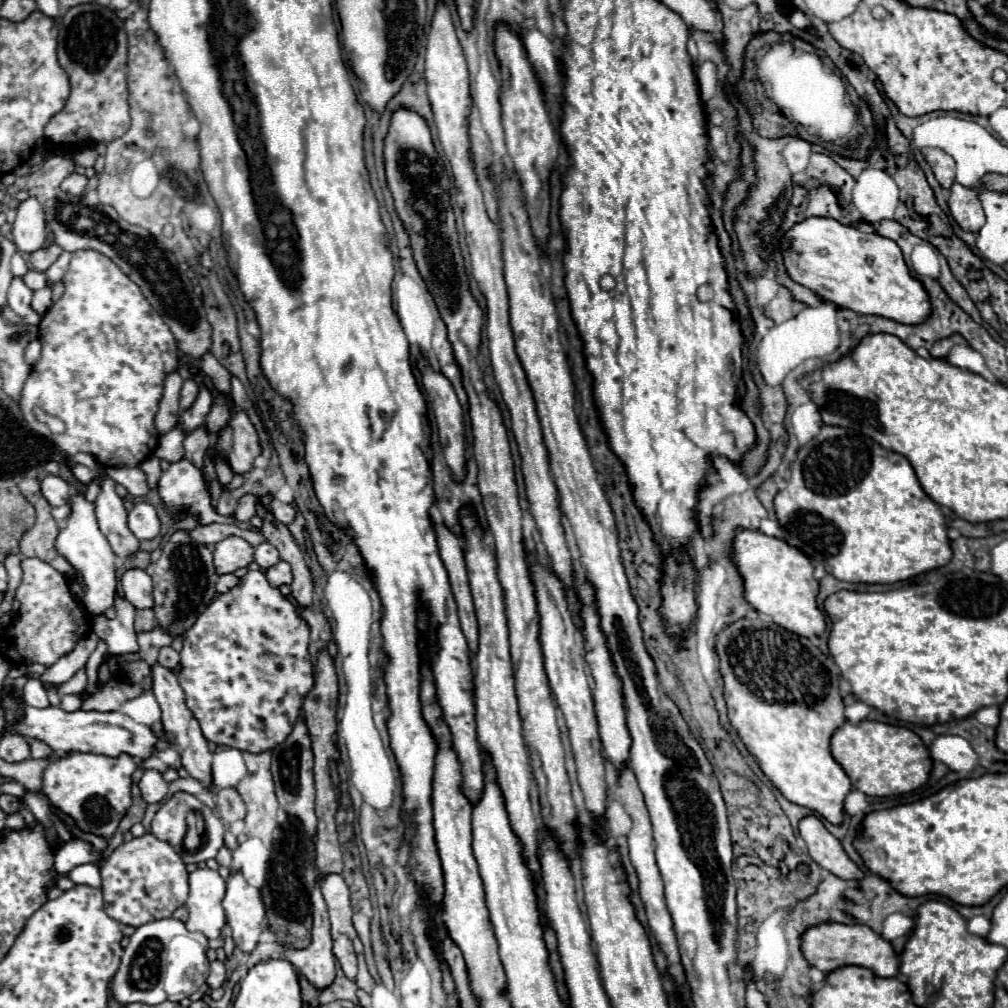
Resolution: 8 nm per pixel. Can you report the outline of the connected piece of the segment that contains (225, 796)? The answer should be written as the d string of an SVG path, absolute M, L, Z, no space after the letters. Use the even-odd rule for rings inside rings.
M222 788L214 794L216 806L214 812L226 822L232 824L236 820L242 820L246 816L246 806L240 798L240 794L236 792L236 788Z

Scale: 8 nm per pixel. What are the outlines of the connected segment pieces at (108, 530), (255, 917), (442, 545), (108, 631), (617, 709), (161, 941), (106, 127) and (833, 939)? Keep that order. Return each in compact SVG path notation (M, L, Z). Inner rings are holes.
M110 478L102 480L102 492L94 504L100 530L108 538L112 552L120 558L136 556L136 552L140 550L140 540L128 528L128 512Z
M234 872L228 878L222 906L226 910L226 924L232 930L236 948L244 954L250 954L258 944L260 922L264 918L260 892L246 882L242 872Z
M436 524L436 534L438 534L438 548L442 562L448 570L452 592L458 604L458 618L462 624L462 632L468 640L472 656L476 654L478 646L478 622L474 614L474 602L472 602L472 592L466 576L466 562L464 562L464 552L462 552L462 542L456 538L444 524Z
M116 596L116 618L112 622L94 622L94 634L106 642L108 656L122 656L138 652L136 632L134 632L134 614L136 608L124 598Z
M578 584L578 596L582 600L582 636L584 636L584 650L586 650L586 662L590 666L590 674L594 678L594 702L596 702L596 718L598 718L598 728L600 728L600 739L604 746L604 754L608 760L612 760L614 768L620 770L628 760L630 760L630 734L626 728L626 708L624 708L624 698L622 698L622 682L616 676L610 650L606 646L606 638L600 632L598 626L598 614L594 606L594 590L590 584Z
M174 918L148 922L140 928L136 928L136 932L130 936L128 946L124 948L120 968L118 968L118 972L114 974L114 980L112 980L114 1000L118 1004L126 1006L130 1002L160 1004L164 1000L180 1002L182 998L188 998L194 992L194 988L198 988L200 984L206 982L206 976L210 972L210 962L206 958L206 950L208 950L208 938L202 936L200 932L188 932L184 922L174 920ZM186 936L188 936L188 940L186 940ZM138 956L144 962L144 966L142 966L144 980L150 982L148 990L138 990L132 984L132 978L130 978L132 962ZM166 984L178 984L178 992L174 992L174 988L168 988Z
M80 4L64 14L58 36L58 62L70 76L70 98L64 110L48 122L46 140L54 144L108 144L130 128L128 86L122 72L126 52L128 38L114 10L100 4Z
M826 922L826 924L816 924L806 928L806 932L802 932L802 954L806 956L808 964L812 964L814 968L822 970L822 972L832 972L840 966L864 966L868 970L872 970L876 976L896 976L898 974L898 966L900 960L892 948L890 942L882 940L882 936L878 936L876 932L872 932L868 926L864 924L838 924L838 922Z

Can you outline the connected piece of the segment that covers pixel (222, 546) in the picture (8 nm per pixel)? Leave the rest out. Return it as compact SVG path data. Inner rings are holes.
M226 538L214 548L214 566L218 574L232 574L238 568L246 568L252 562L254 548L242 538Z

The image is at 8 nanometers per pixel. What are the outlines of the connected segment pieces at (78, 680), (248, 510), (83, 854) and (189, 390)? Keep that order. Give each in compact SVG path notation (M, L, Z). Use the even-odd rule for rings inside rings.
M80 668L68 682L64 682L64 684L60 684L60 696L64 696L64 694L78 694L78 692L82 692L84 690L84 686L86 686L86 668Z
M244 494L238 500L238 506L234 510L234 518L242 520L242 522L248 522L256 514L256 502L258 502L258 498L254 494Z
M72 838L68 842L64 842L58 850L56 850L56 870L60 874L68 874L72 868L80 866L80 864L88 864L94 862L96 856L92 854L92 846L86 840L80 838Z
M186 380L180 392L180 410L188 410L198 396L198 386L194 380Z

